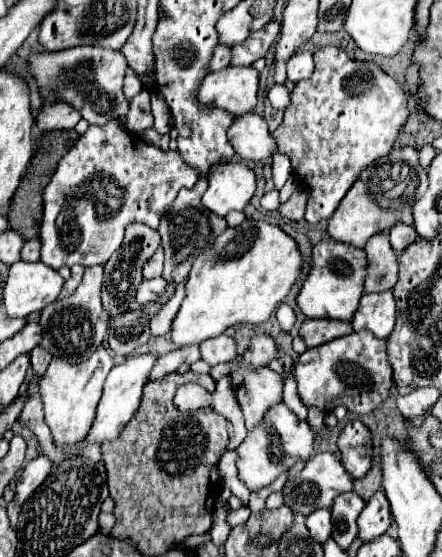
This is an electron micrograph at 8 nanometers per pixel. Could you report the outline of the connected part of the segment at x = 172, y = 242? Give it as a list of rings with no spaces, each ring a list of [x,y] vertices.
[[[202,178],[194,184],[192,190],[182,190],[178,192],[174,204],[170,206],[170,212],[166,212],[166,216],[162,218],[162,224],[158,228],[160,238],[162,238],[162,248],[166,254],[166,262],[164,262],[164,278],[170,278],[174,284],[182,282],[192,268],[192,262],[196,260],[198,254],[202,254],[210,244],[214,244],[214,240],[228,228],[226,220],[216,216],[214,212],[210,212],[208,208],[202,206],[200,198],[208,188],[208,180]]]

